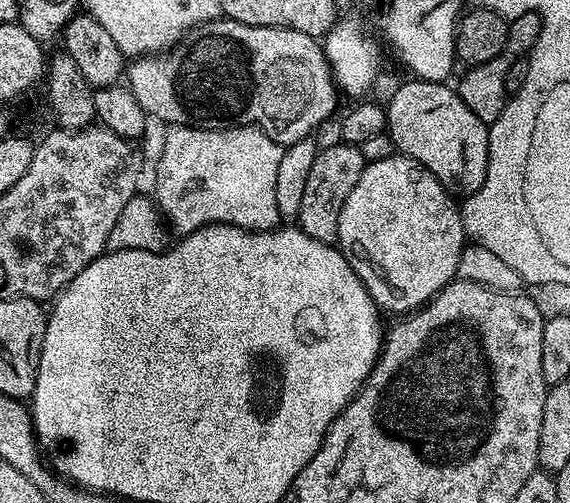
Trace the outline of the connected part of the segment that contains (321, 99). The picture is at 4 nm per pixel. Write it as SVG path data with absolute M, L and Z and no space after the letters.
M220 18L218 20L206 20L195 28L184 32L173 47L165 52L156 52L146 56L132 59L125 68L125 84L131 89L131 93L141 102L143 109L147 111L148 117L164 120L164 125L174 126L180 124L186 128L204 128L205 130L221 130L222 128L241 128L250 126L260 128L265 135L273 138L273 142L282 144L295 144L298 140L308 139L318 124L323 124L335 112L335 107L341 101L340 93L335 86L335 77L331 74L331 64L323 52L323 45L316 37L309 34L301 34L301 30L292 28L270 28L269 26L245 26L245 22L237 22Z

